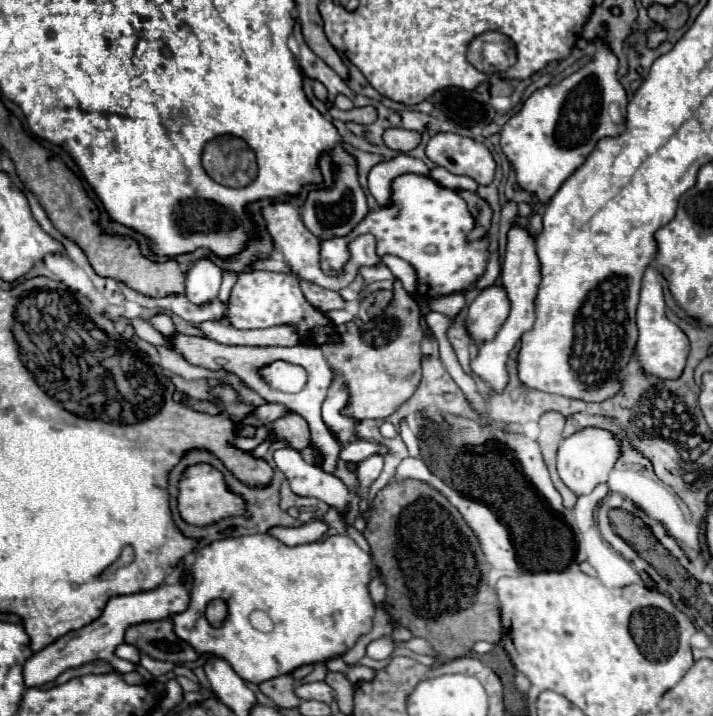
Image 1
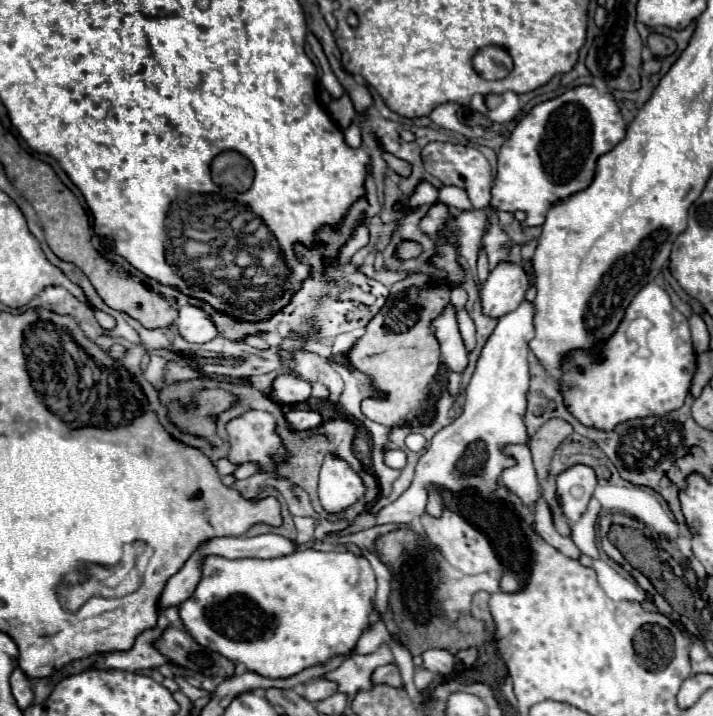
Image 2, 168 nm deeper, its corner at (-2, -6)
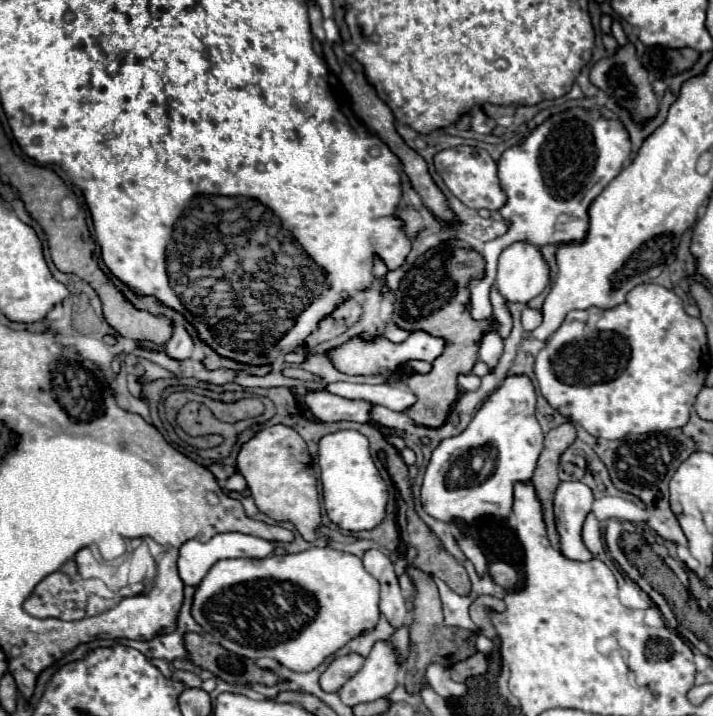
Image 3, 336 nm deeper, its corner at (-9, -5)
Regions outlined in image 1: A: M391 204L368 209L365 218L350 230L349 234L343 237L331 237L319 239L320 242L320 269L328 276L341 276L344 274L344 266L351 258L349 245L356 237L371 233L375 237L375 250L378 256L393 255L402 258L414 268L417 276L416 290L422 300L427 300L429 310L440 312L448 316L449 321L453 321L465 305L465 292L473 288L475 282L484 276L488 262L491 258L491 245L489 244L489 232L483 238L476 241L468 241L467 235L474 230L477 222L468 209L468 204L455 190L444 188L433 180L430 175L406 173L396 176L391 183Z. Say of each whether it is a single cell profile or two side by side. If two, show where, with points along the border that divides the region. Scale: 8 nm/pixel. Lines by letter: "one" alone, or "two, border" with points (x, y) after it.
A: two, border (463, 293), (448, 293), (428, 301)

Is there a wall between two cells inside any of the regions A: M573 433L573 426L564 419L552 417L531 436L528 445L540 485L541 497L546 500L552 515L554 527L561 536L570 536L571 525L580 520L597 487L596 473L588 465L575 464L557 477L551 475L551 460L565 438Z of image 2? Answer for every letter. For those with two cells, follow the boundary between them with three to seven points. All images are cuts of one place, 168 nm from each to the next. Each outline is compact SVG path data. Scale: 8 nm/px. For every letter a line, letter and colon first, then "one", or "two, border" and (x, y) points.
A: two, border (556, 477), (555, 495), (560, 503), (561, 512), (570, 525)

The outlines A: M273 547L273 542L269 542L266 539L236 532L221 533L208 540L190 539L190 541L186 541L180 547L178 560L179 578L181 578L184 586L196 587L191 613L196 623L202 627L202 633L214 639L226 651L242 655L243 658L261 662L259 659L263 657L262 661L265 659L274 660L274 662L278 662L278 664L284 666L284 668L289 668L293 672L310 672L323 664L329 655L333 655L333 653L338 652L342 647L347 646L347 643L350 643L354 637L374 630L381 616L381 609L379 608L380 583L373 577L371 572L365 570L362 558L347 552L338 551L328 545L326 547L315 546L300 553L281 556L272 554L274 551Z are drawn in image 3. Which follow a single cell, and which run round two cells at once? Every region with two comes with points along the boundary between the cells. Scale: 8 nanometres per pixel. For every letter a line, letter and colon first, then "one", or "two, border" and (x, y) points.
A: two, border (271, 554), (261, 558), (222, 558), (204, 575), (197, 587)

